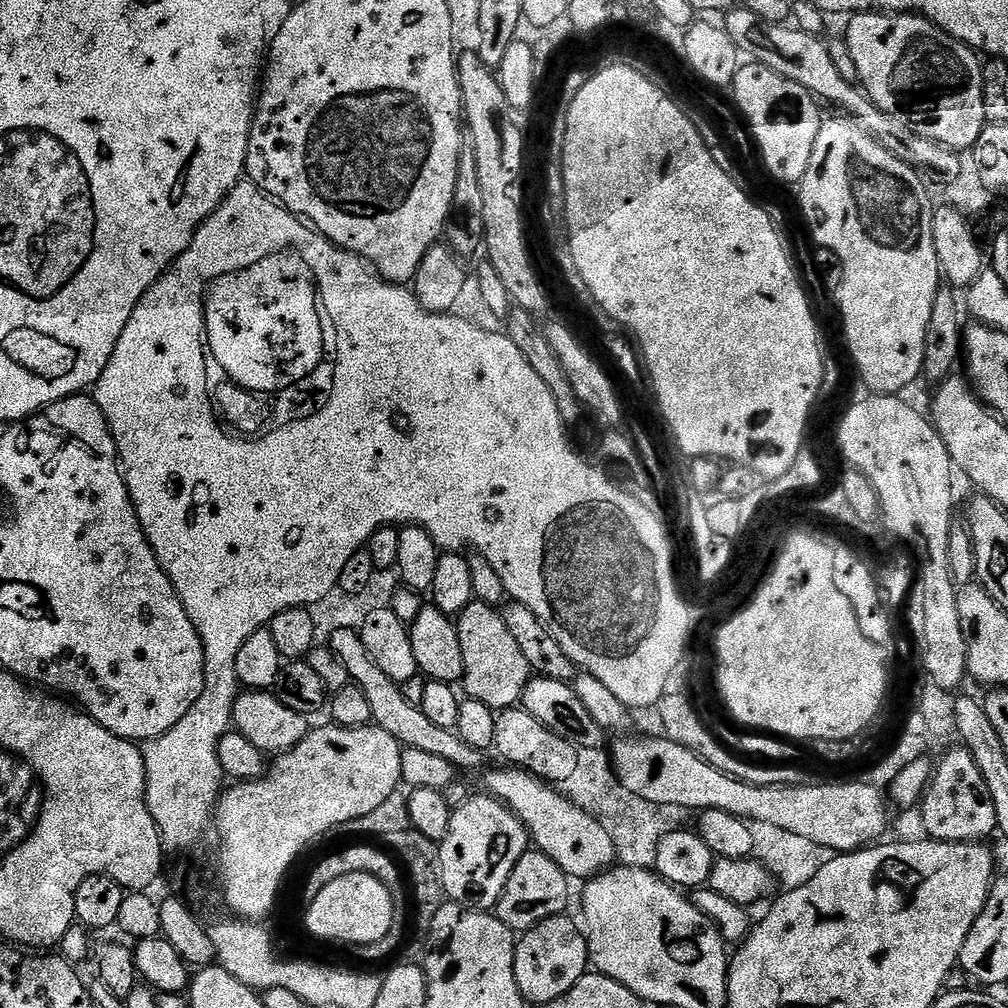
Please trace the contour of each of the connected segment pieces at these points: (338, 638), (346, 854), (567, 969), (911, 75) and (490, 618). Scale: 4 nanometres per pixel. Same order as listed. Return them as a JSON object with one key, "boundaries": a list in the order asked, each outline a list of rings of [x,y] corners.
{"boundaries":[[[[339,630],[326,644],[334,650],[338,662],[346,666],[349,681],[358,685],[362,694],[366,694],[370,701],[372,724],[375,727],[386,730],[386,734],[394,734],[394,738],[404,748],[426,750],[437,758],[446,758],[446,762],[453,764],[457,770],[464,771],[465,768],[466,771],[472,772],[475,768],[485,767],[485,753],[481,749],[466,746],[466,742],[462,742],[462,738],[451,728],[434,726],[434,722],[430,722],[430,718],[426,718],[426,714],[422,714],[417,705],[406,702],[406,698],[400,693],[400,685],[386,678],[384,671],[375,664],[374,658],[370,658],[368,647],[362,642],[359,631]]],[[[356,842],[360,844],[352,844],[349,848],[340,848],[337,852],[329,854],[325,860],[320,860],[312,868],[312,873],[308,876],[304,888],[308,894],[315,894],[324,888],[330,882],[334,882],[338,878],[342,878],[346,874],[358,874],[365,872],[374,878],[378,878],[378,882],[382,882],[382,886],[386,886],[386,890],[390,890],[390,898],[394,902],[394,918],[392,919],[393,931],[386,934],[386,938],[378,944],[367,945],[366,952],[372,960],[384,960],[391,952],[396,952],[403,942],[404,936],[399,932],[399,928],[404,928],[408,924],[408,916],[410,920],[410,892],[406,887],[405,877],[402,875],[402,868],[399,863],[383,847],[375,848],[372,842]]],[[[561,914],[529,928],[517,939],[514,974],[518,990],[529,1005],[542,1006],[562,998],[589,971],[588,937],[577,921],[576,924],[568,914]]],[[[858,12],[849,20],[852,21],[848,24],[846,39],[850,46],[850,58],[854,58],[854,66],[858,66],[859,87],[867,92],[868,97],[874,102],[874,106],[878,106],[878,110],[898,118],[898,122],[902,122],[914,134],[918,134],[922,138],[930,138],[930,142],[938,142],[953,150],[961,150],[960,148],[975,149],[978,138],[986,127],[984,107],[982,106],[984,70],[981,57],[973,49],[967,48],[962,42],[958,42],[953,36],[946,34],[937,24],[914,12]]],[[[473,599],[459,612],[455,626],[458,630],[458,642],[462,642],[462,688],[467,699],[482,702],[493,710],[517,707],[524,699],[524,691],[533,670],[527,664],[521,647],[514,642],[513,635],[507,630],[501,613],[481,600]]]]}

